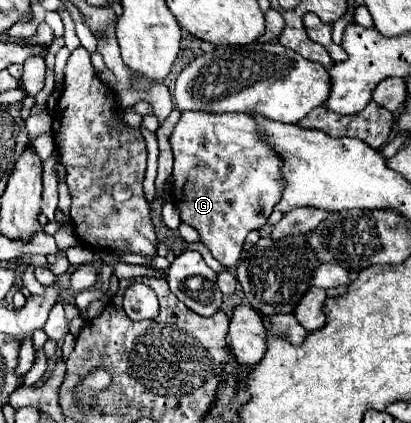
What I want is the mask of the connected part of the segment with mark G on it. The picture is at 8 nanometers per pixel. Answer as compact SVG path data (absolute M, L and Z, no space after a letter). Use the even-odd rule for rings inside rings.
M184 111L182 117L180 117L180 121L178 121L178 125L176 125L176 129L174 129L172 135L170 135L170 147L172 147L172 155L174 155L174 171L172 171L172 189L170 189L170 191L172 191L172 203L176 205L176 209L178 209L178 213L180 213L180 219L182 219L184 223L192 225L192 227L198 231L200 241L210 249L210 253L212 253L228 271L234 271L236 265L238 265L238 259L240 259L240 253L242 253L242 245L244 245L246 235L248 235L252 229L260 229L260 227L268 221L268 217L270 217L274 205L276 205L276 203L280 201L280 197L282 197L282 191L284 191L284 179L282 179L282 175L280 175L282 165L284 165L282 157L274 151L272 145L268 145L266 141L262 141L262 133L258 131L254 117L250 117L248 113L208 115L208 113L200 113L200 111Z

